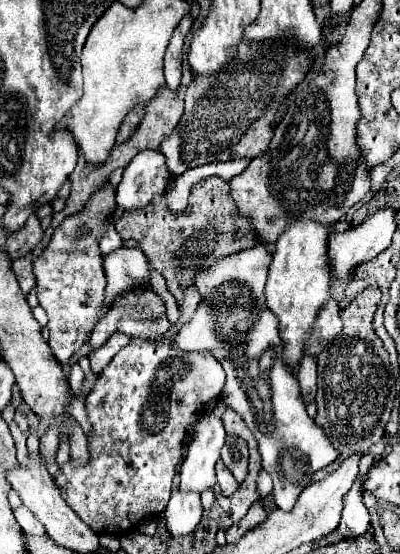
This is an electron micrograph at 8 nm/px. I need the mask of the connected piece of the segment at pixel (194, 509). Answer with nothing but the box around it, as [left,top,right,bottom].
[163,488,201,536]

